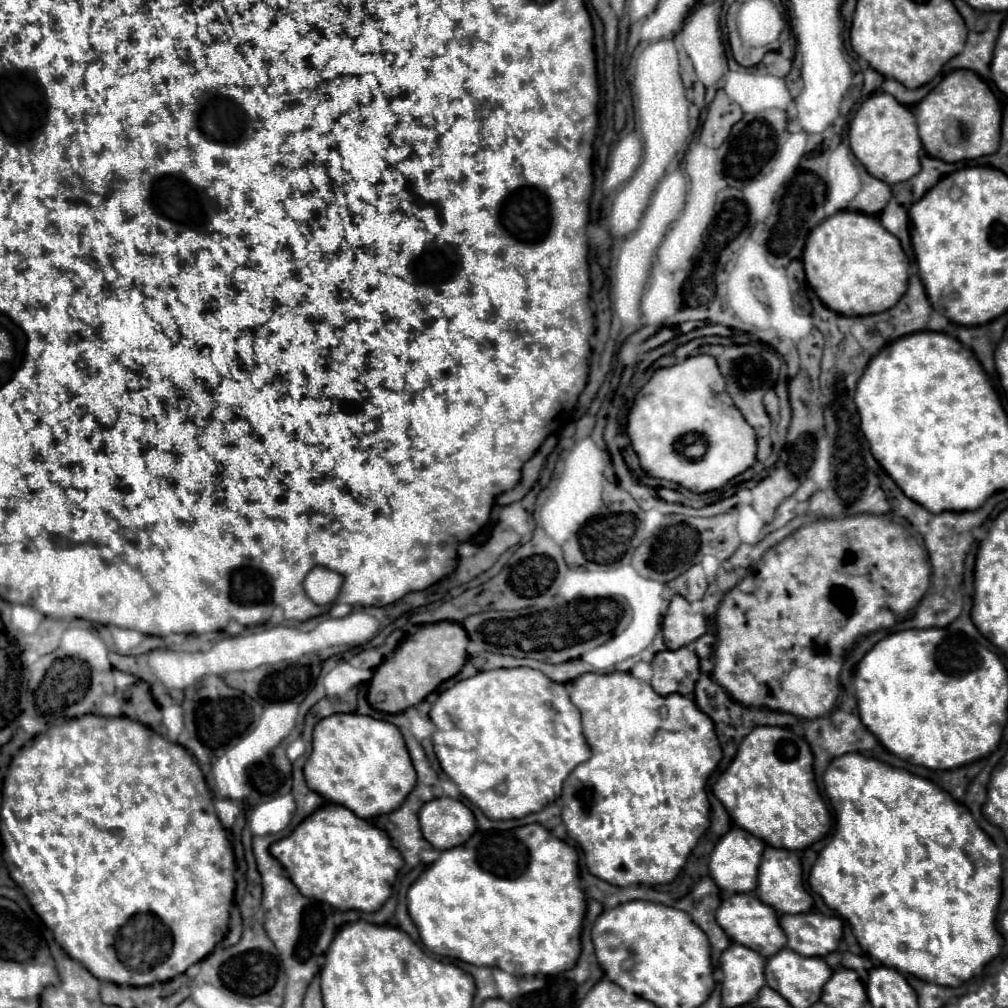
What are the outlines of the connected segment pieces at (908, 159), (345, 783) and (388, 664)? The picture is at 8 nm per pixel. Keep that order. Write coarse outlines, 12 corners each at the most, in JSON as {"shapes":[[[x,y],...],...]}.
{"shapes":[[[873,93],[849,123],[865,169],[889,185],[921,171],[915,117]],[[359,713],[313,729],[309,789],[361,819],[415,787],[401,731]],[[459,623],[423,625],[375,669],[371,707],[401,713],[467,661]]]}

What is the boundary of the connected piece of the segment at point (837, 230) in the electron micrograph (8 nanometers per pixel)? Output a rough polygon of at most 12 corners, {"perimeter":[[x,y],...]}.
{"perimeter":[[839,211],[803,251],[841,315],[891,309],[909,259],[875,217]]}

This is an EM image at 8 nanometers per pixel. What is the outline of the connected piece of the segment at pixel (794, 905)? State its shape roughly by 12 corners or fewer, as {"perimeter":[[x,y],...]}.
{"perimeter":[[765,847],[757,897],[779,913],[807,913],[795,851]]}

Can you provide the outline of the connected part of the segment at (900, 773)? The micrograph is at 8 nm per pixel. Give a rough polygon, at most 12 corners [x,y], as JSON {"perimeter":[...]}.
{"perimeter":[[861,753],[809,885],[883,965],[959,987],[999,955],[1001,851]]}

